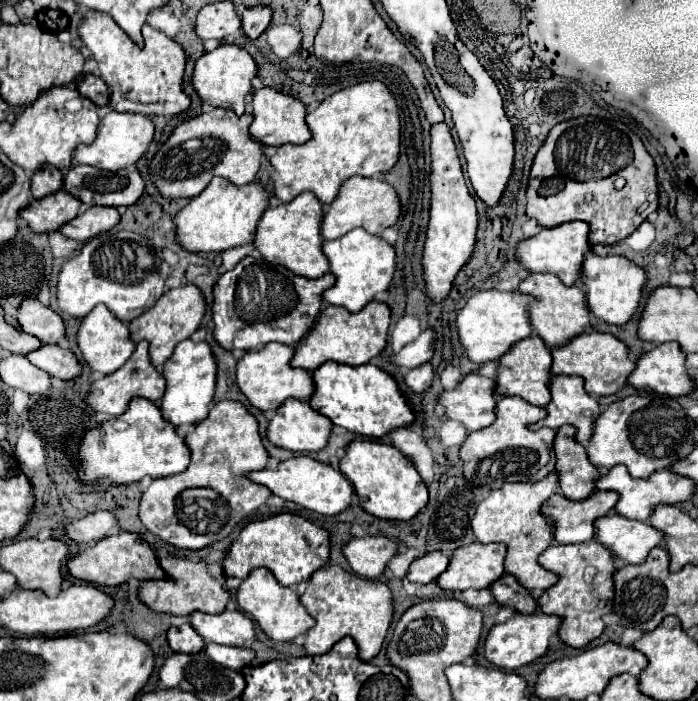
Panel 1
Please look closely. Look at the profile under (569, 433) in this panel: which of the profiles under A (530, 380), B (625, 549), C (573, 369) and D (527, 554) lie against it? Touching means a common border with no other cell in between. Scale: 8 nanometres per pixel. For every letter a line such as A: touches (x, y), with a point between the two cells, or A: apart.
A: apart
B: apart
C: apart
D: touches (559, 479)

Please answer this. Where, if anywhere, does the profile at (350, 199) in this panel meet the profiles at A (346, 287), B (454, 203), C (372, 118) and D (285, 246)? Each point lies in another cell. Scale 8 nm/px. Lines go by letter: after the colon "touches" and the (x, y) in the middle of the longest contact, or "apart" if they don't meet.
A: touches (351, 230)
B: apart
C: touches (346, 181)
D: touches (321, 225)

